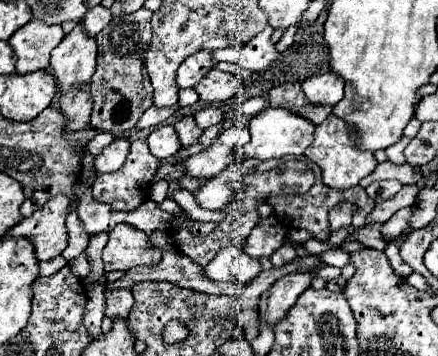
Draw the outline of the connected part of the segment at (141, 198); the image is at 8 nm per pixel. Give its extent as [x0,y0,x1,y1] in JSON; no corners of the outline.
[92,141,160,211]

